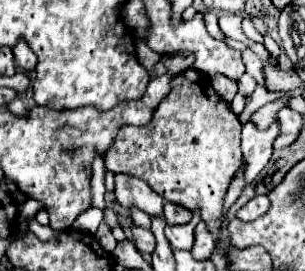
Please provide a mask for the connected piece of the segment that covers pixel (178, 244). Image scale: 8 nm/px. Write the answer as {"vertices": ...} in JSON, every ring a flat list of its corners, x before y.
{"vertices":[[199,213,193,215,193,219,187,225,173,225,165,227,165,237,173,251,191,251,193,247,193,229,199,223]]}

